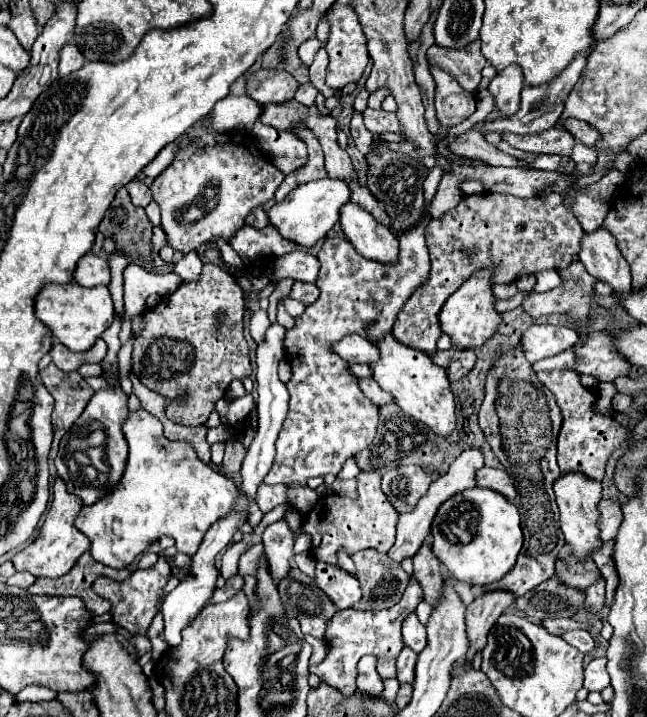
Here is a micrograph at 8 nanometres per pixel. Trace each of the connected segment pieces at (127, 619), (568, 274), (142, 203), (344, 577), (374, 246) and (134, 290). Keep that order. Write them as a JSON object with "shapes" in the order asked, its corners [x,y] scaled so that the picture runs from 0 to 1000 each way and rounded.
{"shapes":[[[[244,780],[244,785],[238,791],[207,796],[192,810],[176,810],[170,805],[151,805],[145,810],[142,821],[173,841],[173,855],[176,855],[176,866],[179,869],[185,869],[201,883],[226,883],[232,869],[235,869],[235,863],[238,863],[238,858],[244,855],[247,821],[257,816],[263,802],[266,802],[266,794],[263,794],[260,782],[257,780]]],[[[896,364],[884,367],[878,375],[862,378],[869,384],[869,397],[844,406],[844,409],[822,409],[810,417],[810,431],[822,442],[869,437],[878,439],[890,459],[909,453],[909,437],[915,425],[915,409],[921,389],[909,384]]],[[[210,247],[207,252],[201,252],[195,258],[198,269],[201,269],[201,278],[207,286],[213,289],[226,289],[232,280],[235,280],[235,269],[232,269],[232,261],[219,252],[219,247]]],[[[488,782],[488,816],[519,841],[526,852],[547,847],[560,830],[553,808],[544,799],[501,782]]],[[[544,280],[526,291],[526,314],[560,358],[597,370],[615,364],[615,331]]],[[[198,370],[192,375],[192,423],[198,425],[219,425],[219,434],[226,431],[226,417],[238,409],[263,411],[275,397],[281,395],[278,384],[269,378],[260,384],[241,384],[229,381],[213,370]]]]}

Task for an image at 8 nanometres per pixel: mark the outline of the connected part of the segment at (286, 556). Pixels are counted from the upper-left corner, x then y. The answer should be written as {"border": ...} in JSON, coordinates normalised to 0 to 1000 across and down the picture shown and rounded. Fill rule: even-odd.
{"border":[[[436,724],[430,729],[414,732],[405,746],[405,757],[414,782],[414,796],[423,808],[423,816],[430,816],[448,799],[454,777],[454,746],[445,729]]]}

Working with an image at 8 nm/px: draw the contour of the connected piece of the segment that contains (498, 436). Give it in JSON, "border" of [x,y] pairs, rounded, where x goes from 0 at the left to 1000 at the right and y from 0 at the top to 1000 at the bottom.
{"border":[[[791,487],[785,495],[767,501],[764,515],[754,520],[751,554],[739,584],[764,635],[776,649],[782,649],[782,657],[798,671],[794,704],[804,710],[810,743],[810,763],[791,796],[782,799],[779,808],[745,819],[745,824],[788,821],[798,833],[804,833],[856,802],[862,768],[872,763],[872,746],[862,729],[859,690],[853,685],[859,665],[869,662],[859,646],[859,609],[869,593],[869,579],[856,551],[841,537],[835,537],[810,492],[804,487]]]}

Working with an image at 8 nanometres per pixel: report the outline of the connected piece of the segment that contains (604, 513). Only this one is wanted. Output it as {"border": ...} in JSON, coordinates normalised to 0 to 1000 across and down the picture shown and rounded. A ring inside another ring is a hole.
{"border":[[[930,696],[924,707],[927,707],[927,749],[930,755],[943,755],[952,749],[955,735],[964,724],[961,702],[952,696]]]}

